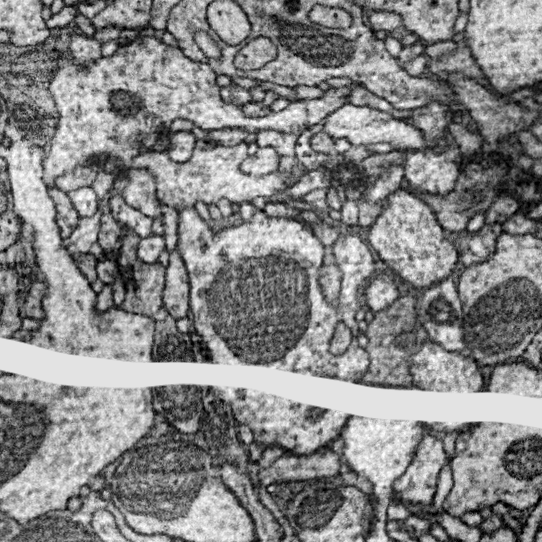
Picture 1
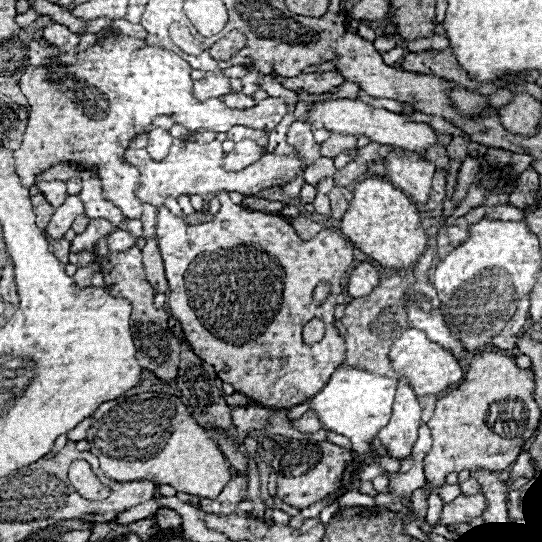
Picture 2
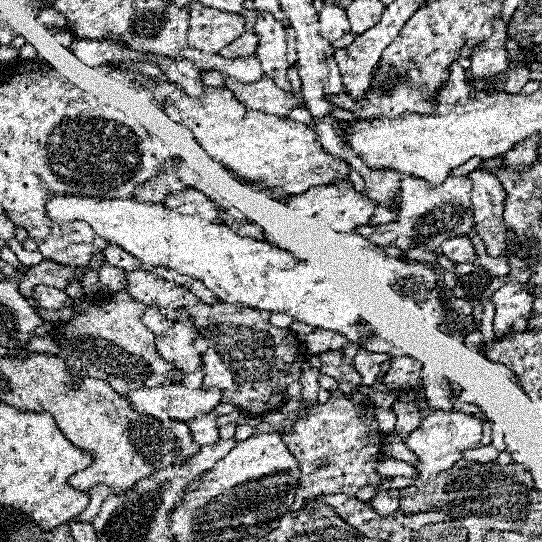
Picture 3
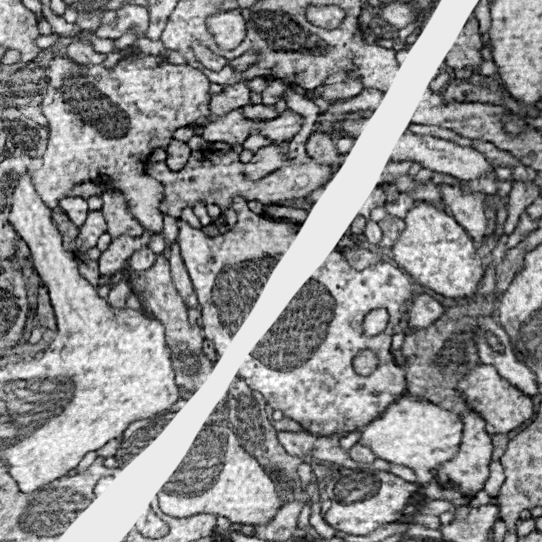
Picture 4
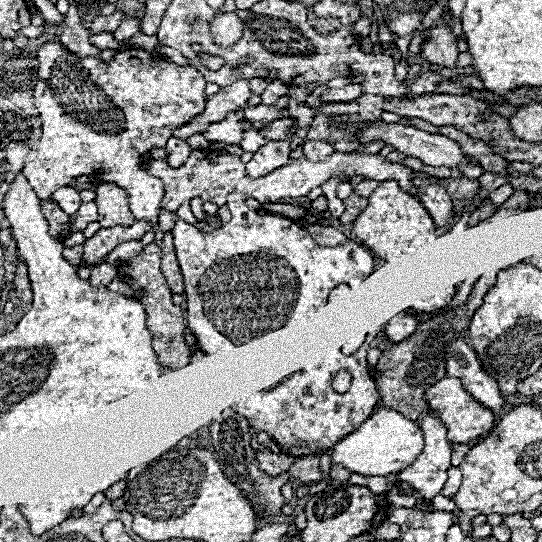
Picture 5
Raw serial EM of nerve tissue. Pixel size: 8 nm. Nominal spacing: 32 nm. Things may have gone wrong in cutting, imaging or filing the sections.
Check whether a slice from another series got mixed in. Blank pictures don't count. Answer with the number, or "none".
3

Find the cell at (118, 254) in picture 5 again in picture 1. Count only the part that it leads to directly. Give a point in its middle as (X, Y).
(150, 249)

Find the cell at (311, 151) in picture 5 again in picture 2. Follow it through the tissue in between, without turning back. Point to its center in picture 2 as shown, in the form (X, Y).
(299, 136)

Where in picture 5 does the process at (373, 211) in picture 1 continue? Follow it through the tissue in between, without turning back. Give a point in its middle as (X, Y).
(356, 204)

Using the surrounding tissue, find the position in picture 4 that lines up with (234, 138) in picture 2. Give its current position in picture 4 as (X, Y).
(252, 149)

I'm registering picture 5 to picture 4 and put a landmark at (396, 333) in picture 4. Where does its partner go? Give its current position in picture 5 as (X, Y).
(371, 348)

